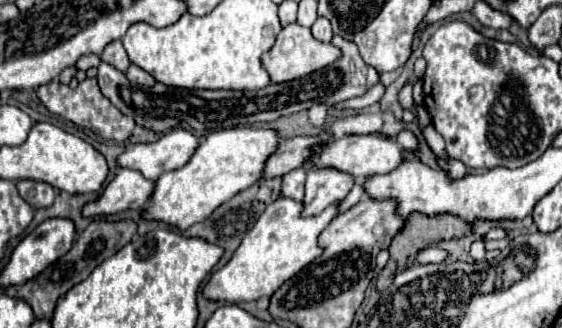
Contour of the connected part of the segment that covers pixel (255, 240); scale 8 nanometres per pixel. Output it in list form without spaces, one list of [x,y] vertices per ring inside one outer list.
[[[280,197],[264,213],[258,217],[254,227],[246,233],[244,241],[232,255],[232,259],[218,271],[212,273],[210,281],[204,287],[204,297],[212,301],[256,301],[260,297],[272,297],[274,291],[292,279],[298,271],[302,271],[308,263],[322,255],[322,247],[318,245],[318,235],[328,227],[328,223],[338,215],[340,201],[326,207],[320,215],[304,217],[302,203],[294,199]]]

